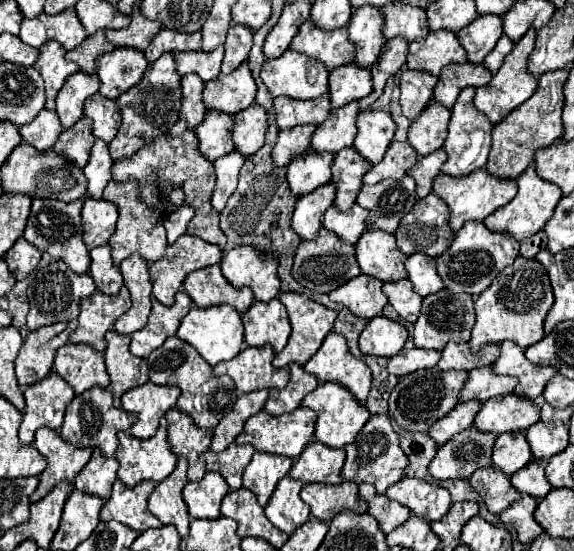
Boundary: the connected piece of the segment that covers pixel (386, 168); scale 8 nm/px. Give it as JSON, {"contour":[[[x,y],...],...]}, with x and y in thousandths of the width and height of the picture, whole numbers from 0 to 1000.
{"contour":[[[685,256],[678,263],[667,292],[646,303],[646,310],[632,321],[632,332],[636,336],[653,336],[653,332],[660,332],[674,321],[699,325],[723,296],[726,296],[726,278],[720,274],[720,267],[709,256],[706,260]]]}

